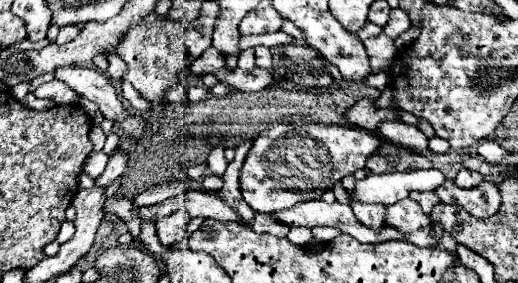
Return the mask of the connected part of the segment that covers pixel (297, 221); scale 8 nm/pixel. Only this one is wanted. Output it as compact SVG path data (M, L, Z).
M312 199L312 201L302 201L296 203L296 207L282 209L276 213L270 213L270 217L282 225L288 227L336 227L342 233L352 235L360 243L380 243L380 241L394 241L394 239L404 239L400 231L392 231L392 227L384 227L380 235L376 231L368 231L356 217L350 205L344 203L332 203L328 205L322 199Z

